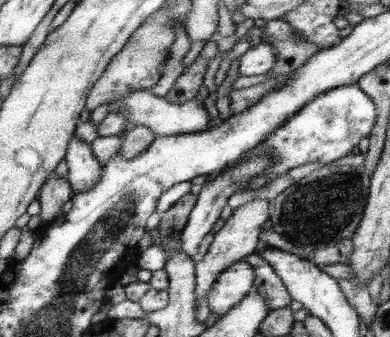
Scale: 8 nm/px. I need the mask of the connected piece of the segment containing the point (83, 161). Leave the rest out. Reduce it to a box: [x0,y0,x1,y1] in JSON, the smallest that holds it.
[67,136,103,193]

